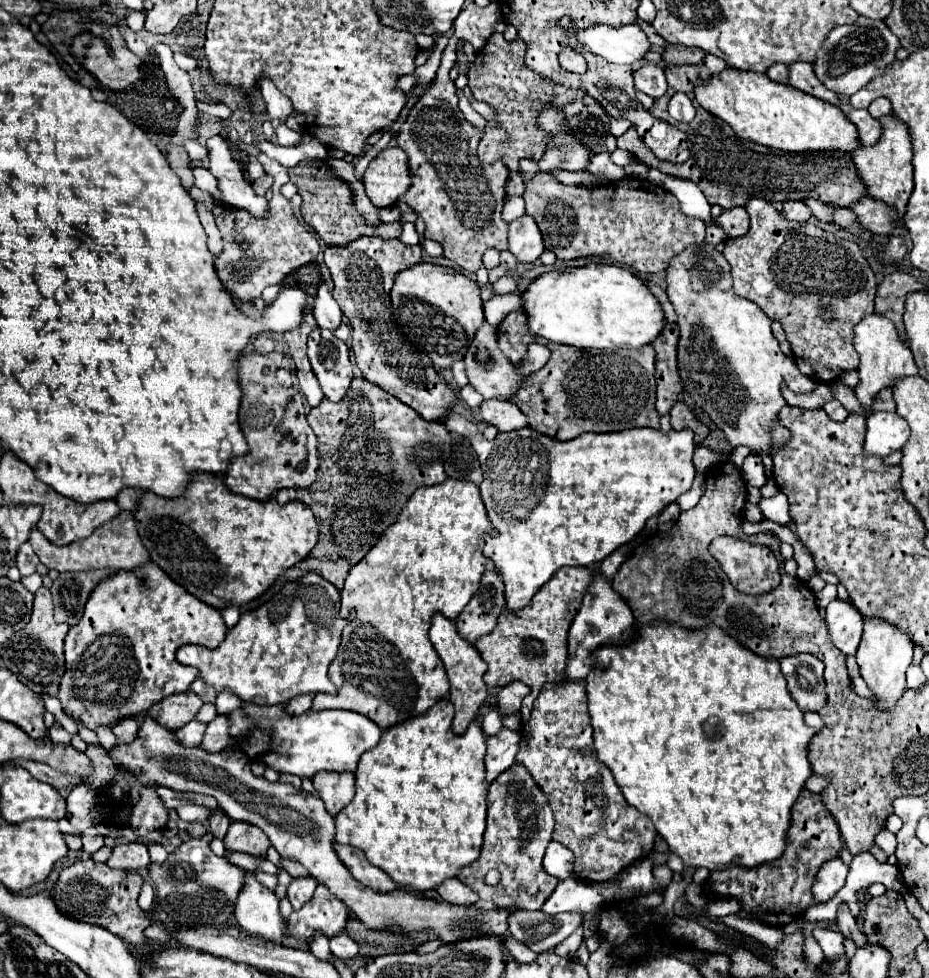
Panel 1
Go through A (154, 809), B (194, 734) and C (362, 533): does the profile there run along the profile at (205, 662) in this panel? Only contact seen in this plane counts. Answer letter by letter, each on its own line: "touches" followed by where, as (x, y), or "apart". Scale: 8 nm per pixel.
A: apart
B: apart
C: touches (320, 576)

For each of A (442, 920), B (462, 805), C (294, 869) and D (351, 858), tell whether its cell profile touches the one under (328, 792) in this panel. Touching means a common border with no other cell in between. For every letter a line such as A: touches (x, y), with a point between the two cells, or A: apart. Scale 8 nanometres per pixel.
A: touches (324, 805)
B: touches (352, 797)
C: apart
D: apart

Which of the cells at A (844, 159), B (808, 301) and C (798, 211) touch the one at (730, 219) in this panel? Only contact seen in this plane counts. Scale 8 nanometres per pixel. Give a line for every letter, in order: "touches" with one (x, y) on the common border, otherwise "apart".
A: touches (734, 207)
B: touches (749, 226)
C: apart

